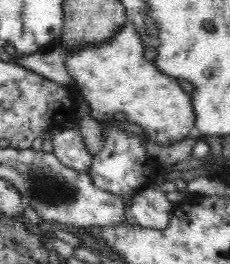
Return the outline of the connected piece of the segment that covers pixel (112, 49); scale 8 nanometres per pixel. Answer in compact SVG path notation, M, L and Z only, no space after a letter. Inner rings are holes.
M128 21L110 40L76 46L74 52L66 53L65 66L91 109L90 118L99 123L110 119L134 122L158 145L171 145L186 139L195 127L196 115L190 94L184 92L178 78L160 71L154 61L144 57L142 37Z

